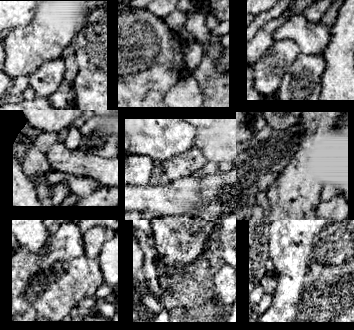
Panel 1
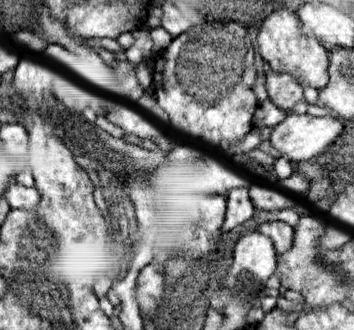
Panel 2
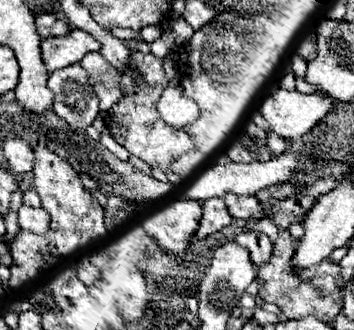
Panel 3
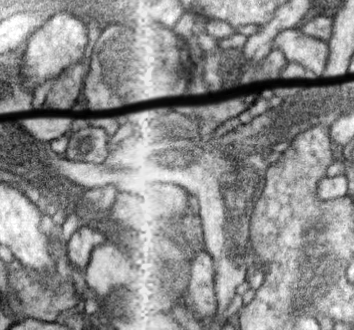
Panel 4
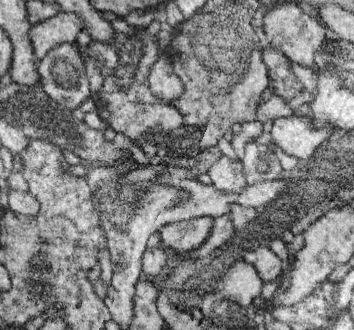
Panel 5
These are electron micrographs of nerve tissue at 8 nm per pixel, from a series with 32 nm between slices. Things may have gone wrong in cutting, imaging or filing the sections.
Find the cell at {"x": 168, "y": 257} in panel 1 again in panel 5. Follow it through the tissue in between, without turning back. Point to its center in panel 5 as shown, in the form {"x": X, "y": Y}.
{"x": 185, "y": 235}

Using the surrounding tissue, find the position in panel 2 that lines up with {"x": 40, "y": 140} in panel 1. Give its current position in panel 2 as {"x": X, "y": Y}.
{"x": 317, "y": 168}

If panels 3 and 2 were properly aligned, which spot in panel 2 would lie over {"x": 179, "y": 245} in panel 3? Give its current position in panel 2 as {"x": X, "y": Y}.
{"x": 203, "y": 241}

